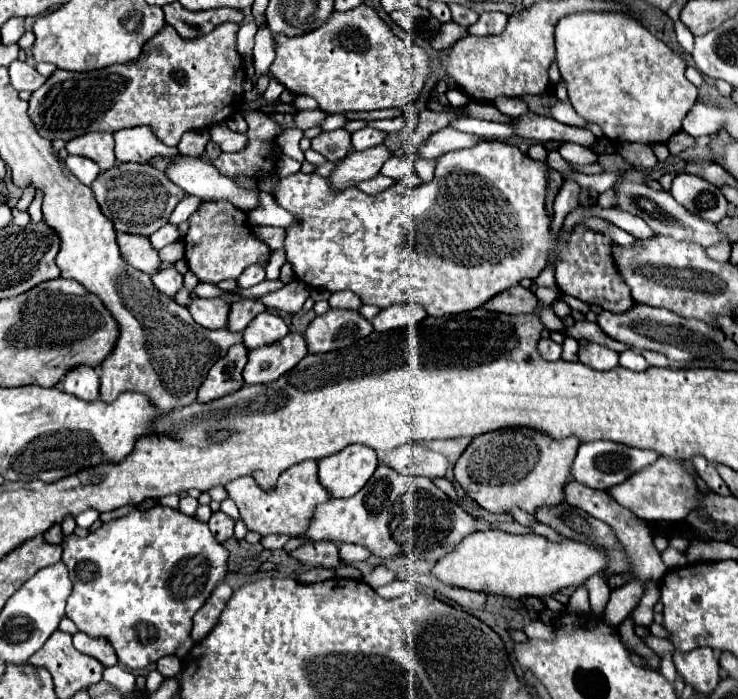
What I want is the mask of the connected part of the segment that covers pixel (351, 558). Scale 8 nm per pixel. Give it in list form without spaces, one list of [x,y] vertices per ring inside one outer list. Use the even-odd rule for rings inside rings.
[[[340,544],[340,560],[342,562],[356,562],[356,560],[366,560],[370,552],[364,546],[356,544]]]

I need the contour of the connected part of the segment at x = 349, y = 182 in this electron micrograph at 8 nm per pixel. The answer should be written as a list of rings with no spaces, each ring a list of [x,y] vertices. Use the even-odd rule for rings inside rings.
[[[380,144],[376,148],[368,148],[364,152],[350,152],[344,160],[338,162],[336,170],[330,176],[330,184],[336,190],[344,190],[350,186],[356,186],[362,180],[374,178],[382,164],[392,156],[390,148]]]

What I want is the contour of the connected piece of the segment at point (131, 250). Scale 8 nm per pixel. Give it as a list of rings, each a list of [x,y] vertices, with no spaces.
[[[118,234],[118,246],[120,252],[124,256],[124,260],[142,270],[142,272],[156,272],[160,268],[160,258],[158,252],[152,248],[150,240],[146,236],[138,236],[138,234]]]

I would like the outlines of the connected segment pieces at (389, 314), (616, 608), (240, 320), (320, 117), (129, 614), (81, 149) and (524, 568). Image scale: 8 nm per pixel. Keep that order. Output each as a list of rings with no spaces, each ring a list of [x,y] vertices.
[[[392,304],[388,308],[384,308],[374,320],[374,330],[384,332],[384,330],[394,330],[394,328],[404,328],[404,326],[412,326],[418,324],[426,318],[426,310],[420,304]]]
[[[632,580],[620,588],[614,588],[610,594],[610,600],[606,604],[606,610],[604,610],[606,622],[614,628],[620,626],[620,622],[624,618],[628,618],[628,614],[640,602],[642,592],[644,592],[644,582],[640,582],[640,580]]]
[[[258,300],[234,302],[232,308],[230,308],[230,316],[228,316],[228,330],[242,332],[264,310],[266,310],[266,306]]]
[[[320,108],[314,110],[298,110],[294,114],[294,128],[298,130],[308,130],[314,126],[320,126],[328,118],[326,112],[320,112]]]
[[[154,506],[144,512],[132,510],[128,516],[102,524],[86,538],[66,538],[62,548],[62,562],[68,566],[74,584],[66,616],[90,638],[108,640],[116,650],[118,662],[132,672],[156,664],[162,656],[188,654],[194,648],[190,638],[192,616],[228,572],[228,550],[212,536],[208,524],[166,506]]]
[[[88,132],[84,136],[78,136],[66,144],[66,150],[68,154],[94,160],[100,166],[100,170],[112,168],[116,164],[114,138],[108,132]]]
[[[490,528],[466,536],[456,546],[454,552],[436,562],[430,574],[454,588],[466,588],[518,600],[526,596],[544,598],[552,596],[562,588],[580,586],[592,574],[604,572],[604,568],[606,568],[604,552],[588,544],[580,544],[576,540],[550,542],[538,534],[516,536]]]

